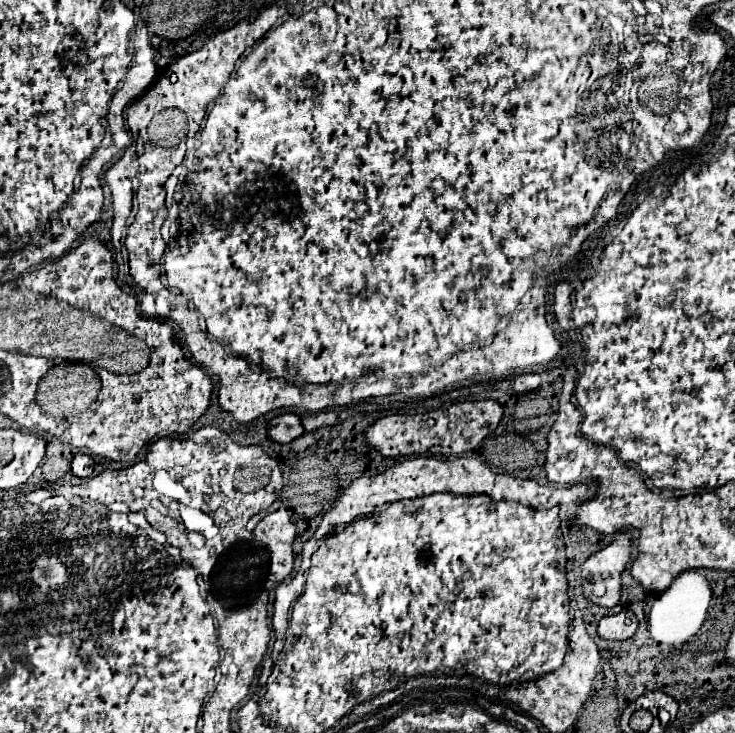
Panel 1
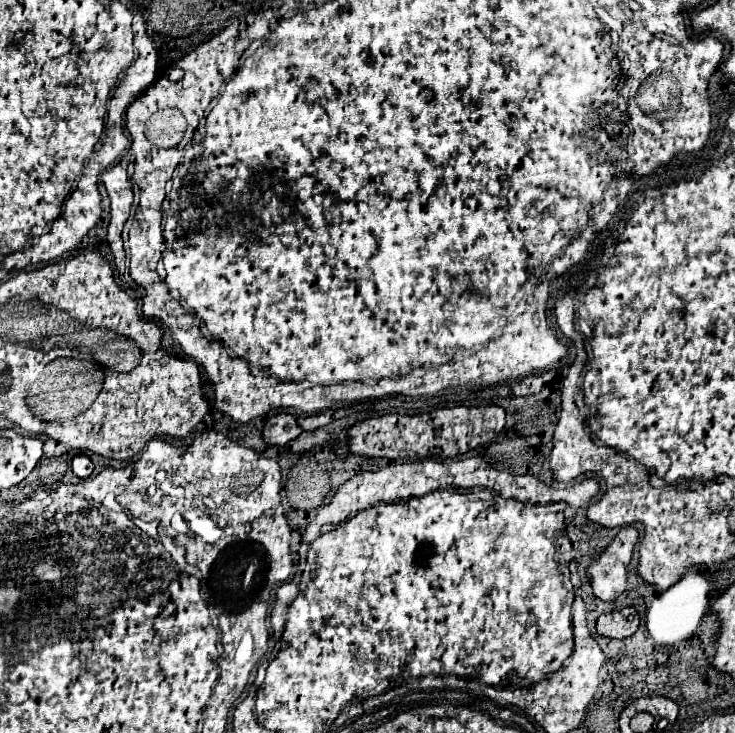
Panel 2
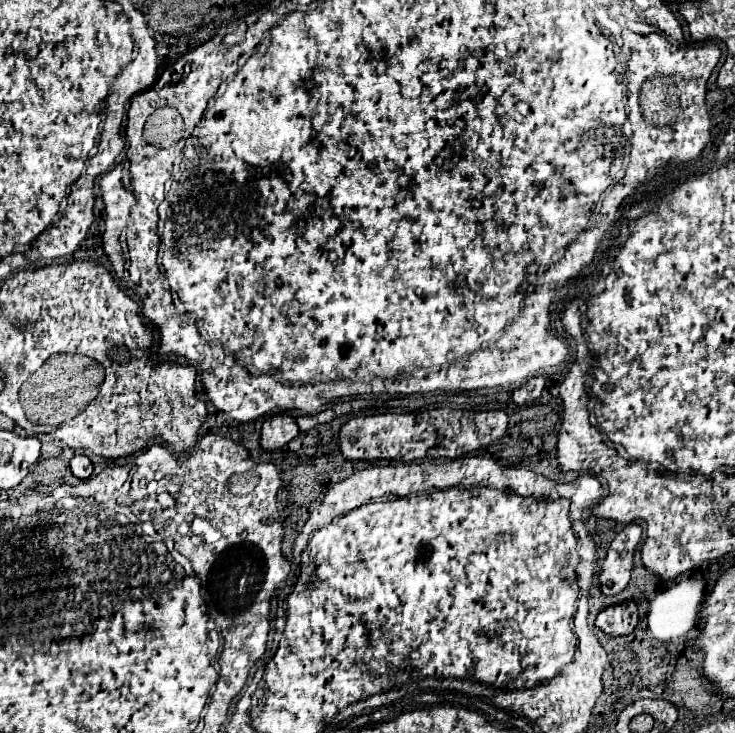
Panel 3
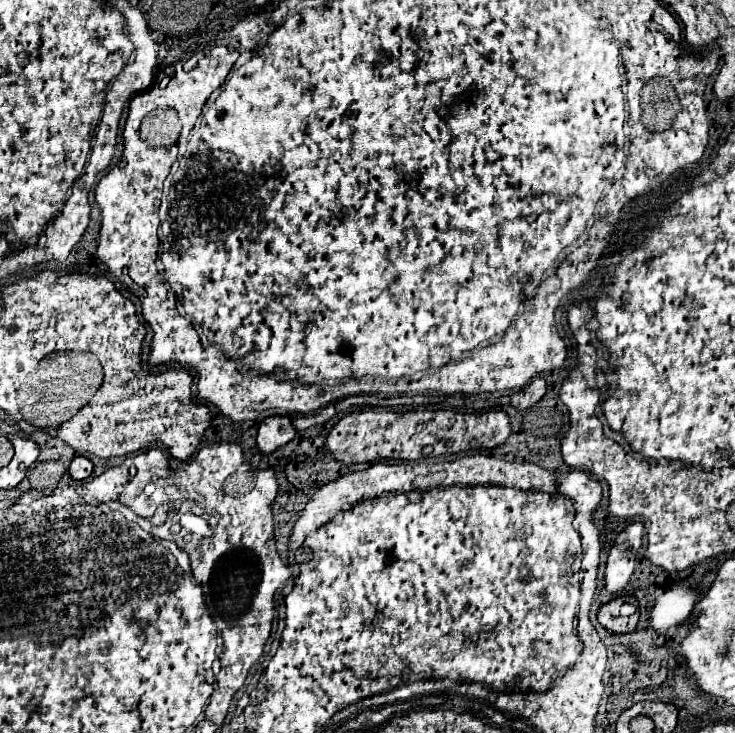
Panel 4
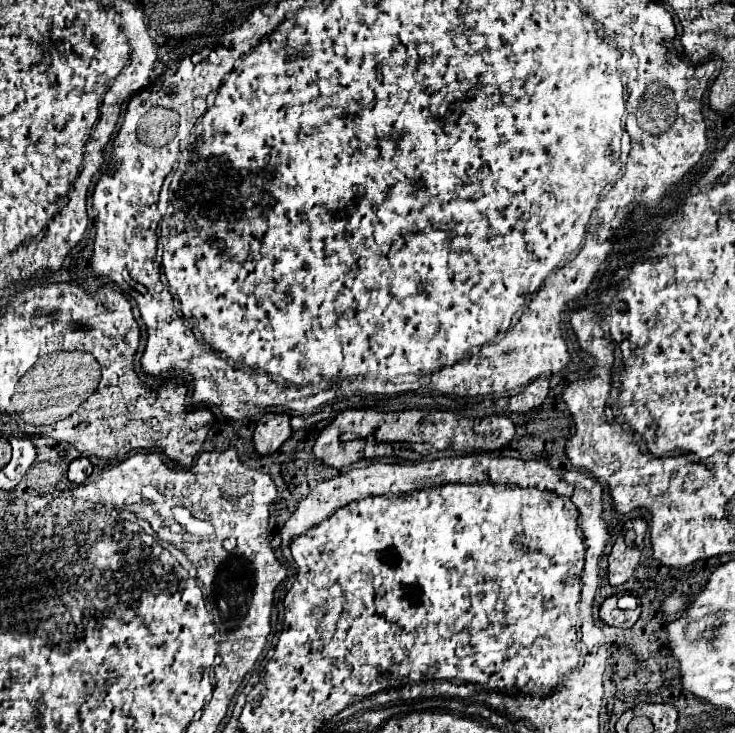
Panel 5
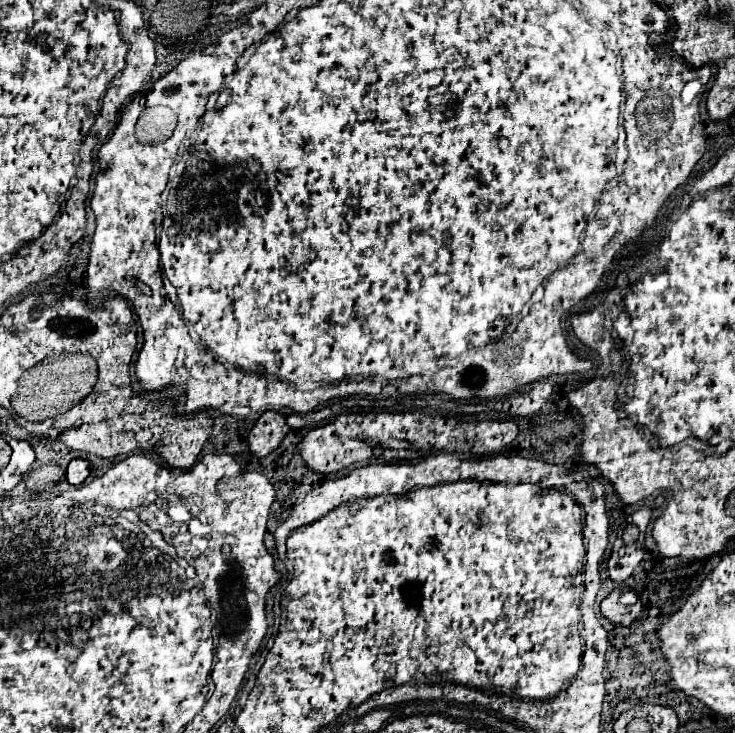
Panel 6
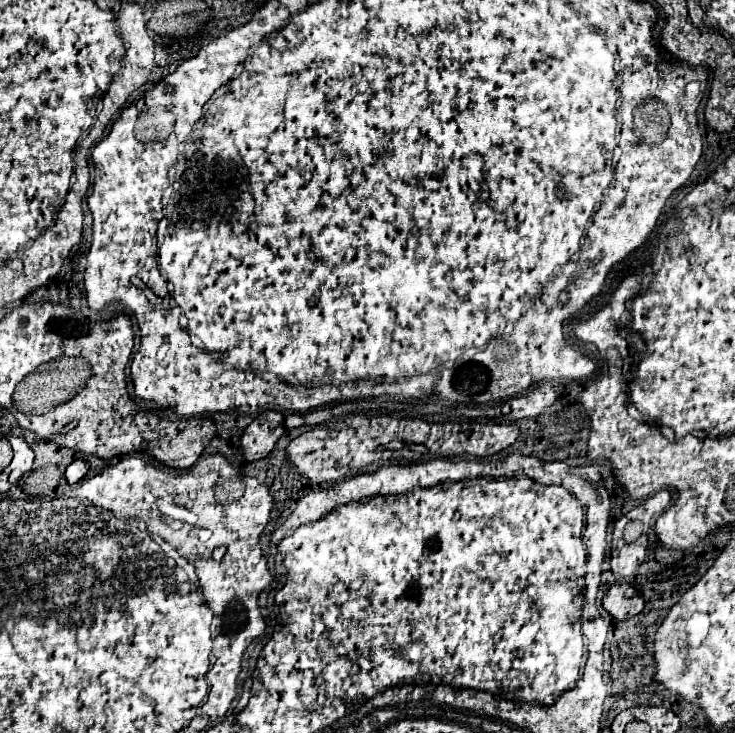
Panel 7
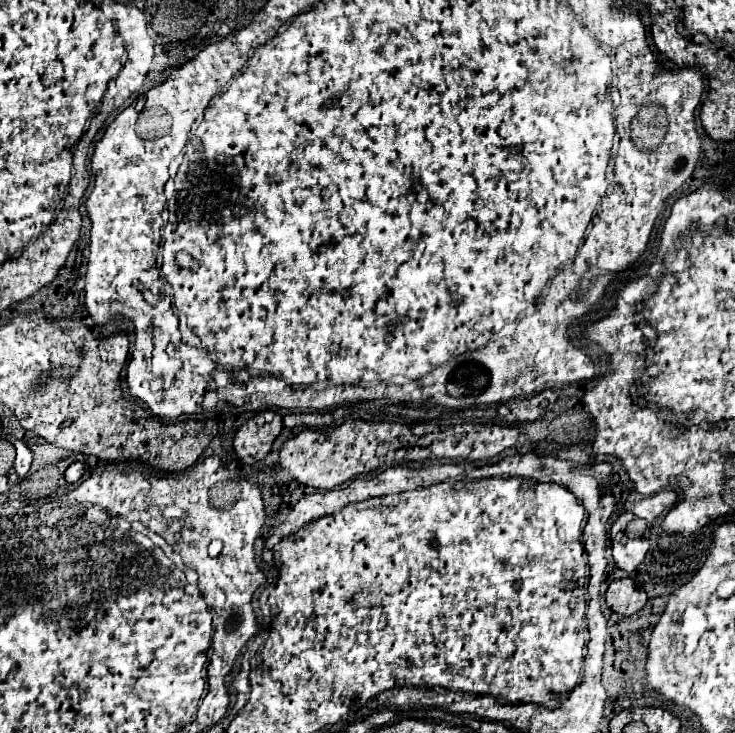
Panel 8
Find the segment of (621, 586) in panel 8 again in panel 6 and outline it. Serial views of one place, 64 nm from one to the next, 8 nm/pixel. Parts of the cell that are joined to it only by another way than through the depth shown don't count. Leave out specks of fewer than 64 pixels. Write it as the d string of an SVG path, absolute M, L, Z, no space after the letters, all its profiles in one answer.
M612 590L612 592L602 600L600 610L602 610L602 614L604 614L610 622L628 626L628 624L632 624L632 622L640 616L640 612L642 612L642 604L636 602L636 604L632 604L632 606L624 606L624 604L618 602L620 594L622 594L620 590Z

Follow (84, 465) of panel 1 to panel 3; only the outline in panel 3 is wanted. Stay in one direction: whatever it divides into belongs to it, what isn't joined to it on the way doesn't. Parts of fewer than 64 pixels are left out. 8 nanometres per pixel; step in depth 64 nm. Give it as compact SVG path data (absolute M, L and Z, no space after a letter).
M78 454L70 460L70 468L72 468L72 474L80 480L84 480L92 474L92 462L88 456L82 456L82 454Z

